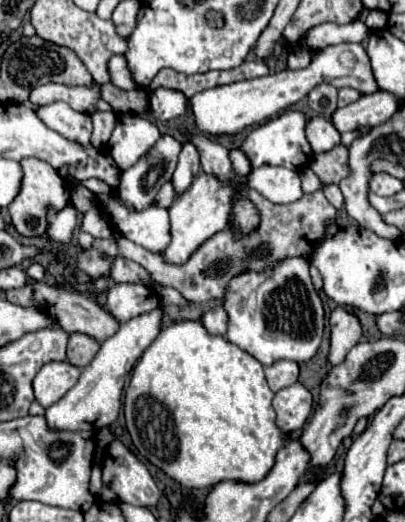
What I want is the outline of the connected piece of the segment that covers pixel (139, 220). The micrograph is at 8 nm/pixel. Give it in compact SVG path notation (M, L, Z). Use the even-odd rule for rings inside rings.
M101 193L97 199L111 225L133 243L153 253L161 253L169 245L171 235L167 209L159 205L149 205L147 209L137 211L121 203L115 193Z

